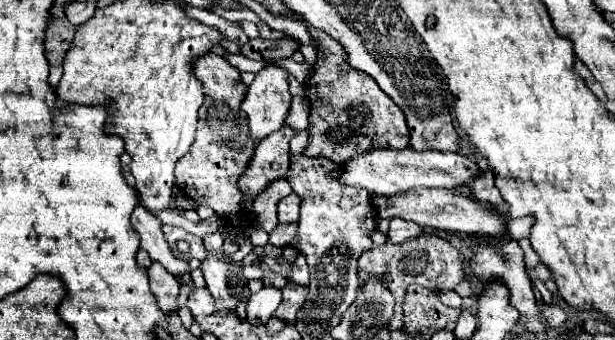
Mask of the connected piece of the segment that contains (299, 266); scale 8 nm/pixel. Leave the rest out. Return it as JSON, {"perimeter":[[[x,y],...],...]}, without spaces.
{"perimeter":[[[298,255],[298,259],[292,263],[292,275],[290,279],[298,285],[304,285],[308,287],[308,279],[310,279],[310,273],[308,273],[308,265],[306,265],[306,259],[304,255]]]}

